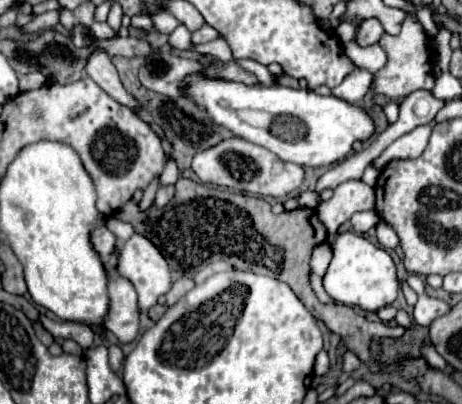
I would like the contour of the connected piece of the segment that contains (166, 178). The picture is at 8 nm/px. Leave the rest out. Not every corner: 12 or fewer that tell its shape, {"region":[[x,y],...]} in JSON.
{"region":[[170,158],[158,178],[158,186],[172,186],[180,178],[176,162]]}

